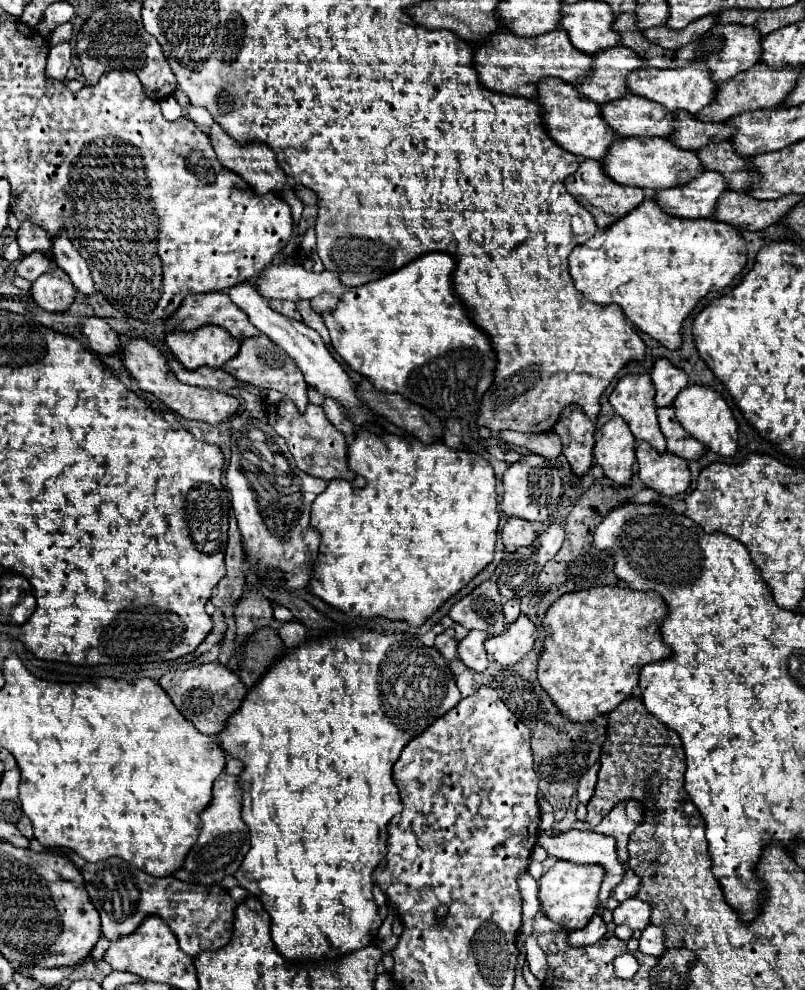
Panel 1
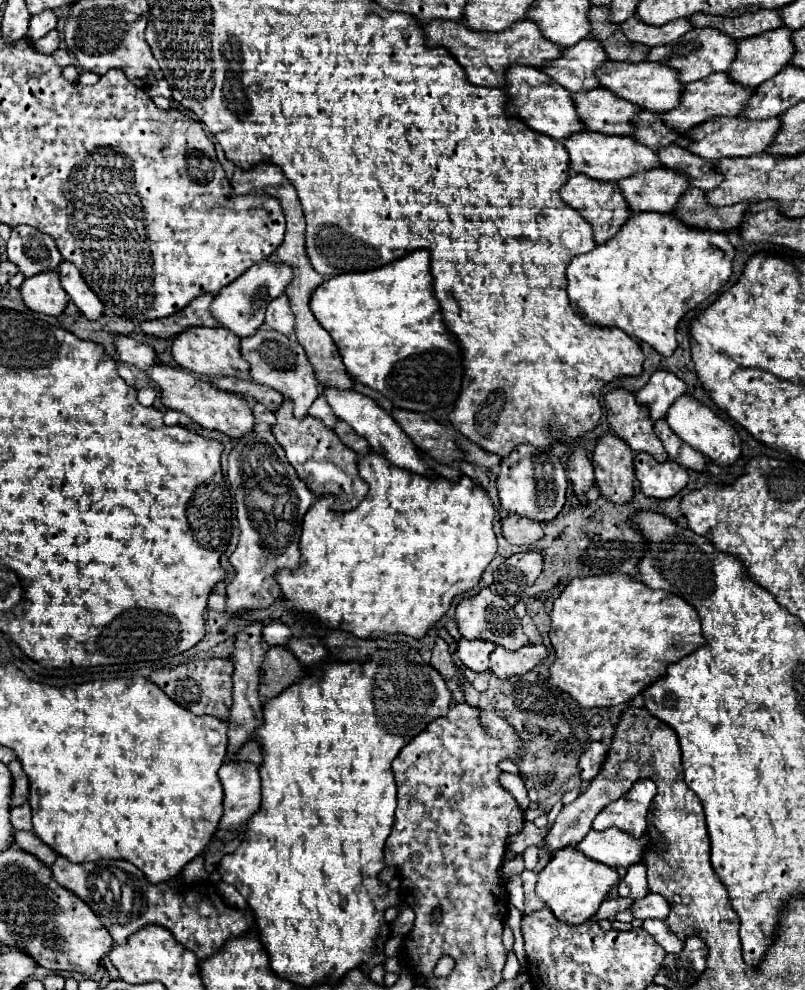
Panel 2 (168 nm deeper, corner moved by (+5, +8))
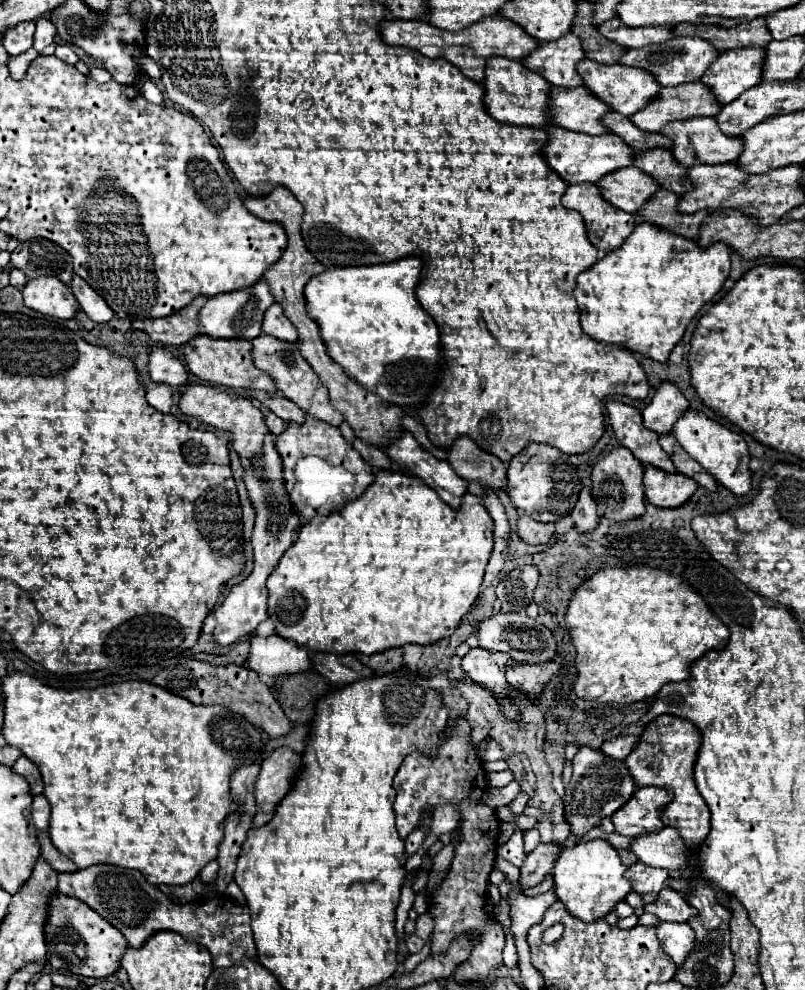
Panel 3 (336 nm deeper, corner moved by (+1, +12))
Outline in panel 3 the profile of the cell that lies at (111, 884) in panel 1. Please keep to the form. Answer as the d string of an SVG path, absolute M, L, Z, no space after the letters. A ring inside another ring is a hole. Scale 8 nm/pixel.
M98 864L70 874L58 874L58 890L66 896L82 900L92 910L96 910L126 936L132 948L140 948L144 940L160 930L172 930L182 934L190 942L206 946L212 954L214 964L220 964L220 960L224 958L228 958L228 966L238 964L244 958L256 960L248 906L236 904L226 896L216 896L206 902L174 904L156 886L146 882L140 872L108 864Z

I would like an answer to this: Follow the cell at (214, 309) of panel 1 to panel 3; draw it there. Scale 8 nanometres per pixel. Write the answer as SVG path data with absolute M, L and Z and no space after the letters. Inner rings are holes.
M198 296L180 312L156 318L156 320L136 320L134 330L142 330L150 336L152 342L160 346L184 346L188 340L196 336L198 330L198 310L204 306L206 298Z

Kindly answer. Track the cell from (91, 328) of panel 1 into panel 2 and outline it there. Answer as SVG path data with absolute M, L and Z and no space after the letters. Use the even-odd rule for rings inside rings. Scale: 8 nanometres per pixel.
M114 334L114 348L122 362L134 364L140 370L148 370L156 362L154 350L148 344L142 344L130 336Z

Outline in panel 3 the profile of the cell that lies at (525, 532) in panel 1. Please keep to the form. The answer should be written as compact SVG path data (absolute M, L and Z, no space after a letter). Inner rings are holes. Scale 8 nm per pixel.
M520 516L518 536L526 544L546 544L554 534L554 524L538 524L530 516Z

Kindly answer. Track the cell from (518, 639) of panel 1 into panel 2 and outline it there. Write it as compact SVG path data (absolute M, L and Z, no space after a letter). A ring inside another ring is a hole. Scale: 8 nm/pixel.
M526 644L524 648L520 648L520 652L508 652L506 648L496 646L490 656L490 670L500 678L524 674L532 670L542 658L546 658L546 654L548 652L544 644Z

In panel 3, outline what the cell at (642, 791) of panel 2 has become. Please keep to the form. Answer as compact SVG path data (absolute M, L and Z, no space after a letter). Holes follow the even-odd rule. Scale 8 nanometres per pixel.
M658 786L638 788L636 794L624 804L610 820L616 826L618 834L624 836L642 836L646 832L658 832L664 828L660 820L660 810L670 804L672 792Z

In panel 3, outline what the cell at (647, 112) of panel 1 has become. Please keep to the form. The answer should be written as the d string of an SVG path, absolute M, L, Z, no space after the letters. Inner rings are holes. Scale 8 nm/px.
M584 86L552 88L552 126L590 136L606 134L600 118L608 114L608 104L590 96Z

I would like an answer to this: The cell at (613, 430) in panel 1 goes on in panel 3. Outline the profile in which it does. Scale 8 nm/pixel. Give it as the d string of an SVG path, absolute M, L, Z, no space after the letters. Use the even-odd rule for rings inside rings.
M614 448L606 454L592 470L592 498L598 504L600 518L608 518L612 522L626 522L640 518L646 512L646 498L642 486L644 466L628 452L628 448Z

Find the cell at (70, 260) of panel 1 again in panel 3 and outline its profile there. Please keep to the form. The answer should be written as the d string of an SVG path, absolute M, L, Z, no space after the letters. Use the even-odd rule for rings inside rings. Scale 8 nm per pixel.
M74 276L70 284L80 308L94 320L94 322L110 322L114 318L112 308L78 276Z

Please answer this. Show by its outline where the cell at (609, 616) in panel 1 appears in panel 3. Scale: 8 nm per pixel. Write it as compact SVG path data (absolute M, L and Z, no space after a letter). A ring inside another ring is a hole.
M632 566L632 568L604 568L600 572L596 572L596 576L592 576L588 582L584 582L574 598L568 604L568 612L566 612L566 622L570 626L570 636L572 636L572 644L578 652L576 656L576 668L578 668L578 676L576 676L576 684L574 690L580 698L584 700L594 700L594 702L602 702L602 704L634 704L634 702L642 702L648 700L652 696L658 694L658 690L668 684L668 682L682 682L686 678L690 678L690 664L694 664L698 658L702 658L706 652L710 650L724 650L726 642L728 642L728 628L722 624L722 620L718 620L718 616L708 608L706 600L682 578L670 574L668 570L656 570L656 568L640 568L640 566Z

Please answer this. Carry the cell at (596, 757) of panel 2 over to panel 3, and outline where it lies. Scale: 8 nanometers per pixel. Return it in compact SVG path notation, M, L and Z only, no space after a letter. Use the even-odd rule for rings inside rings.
M632 734L632 736L616 736L614 740L606 740L606 742L602 744L600 750L602 750L606 756L610 756L610 758L624 760L624 758L632 752L632 748L638 744L638 740L640 740L640 734Z

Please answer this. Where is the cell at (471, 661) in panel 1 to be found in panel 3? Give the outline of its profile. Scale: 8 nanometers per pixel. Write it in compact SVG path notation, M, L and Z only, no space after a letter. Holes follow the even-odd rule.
M472 648L464 658L462 658L462 670L466 676L480 684L482 688L490 690L492 696L496 696L496 702L500 706L500 712L504 714L506 720L520 722L520 712L518 706L510 700L510 688L506 682L506 668L508 668L510 656L504 652L486 652L484 648Z

